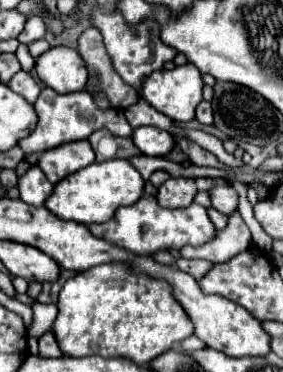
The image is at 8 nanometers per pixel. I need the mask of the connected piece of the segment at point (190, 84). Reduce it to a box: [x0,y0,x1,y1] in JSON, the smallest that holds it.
[141,64,203,122]

